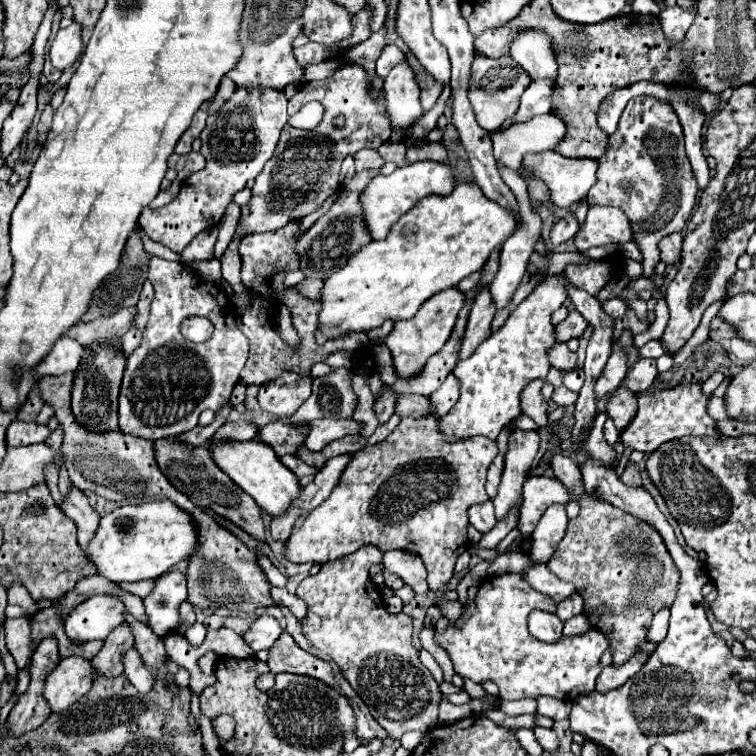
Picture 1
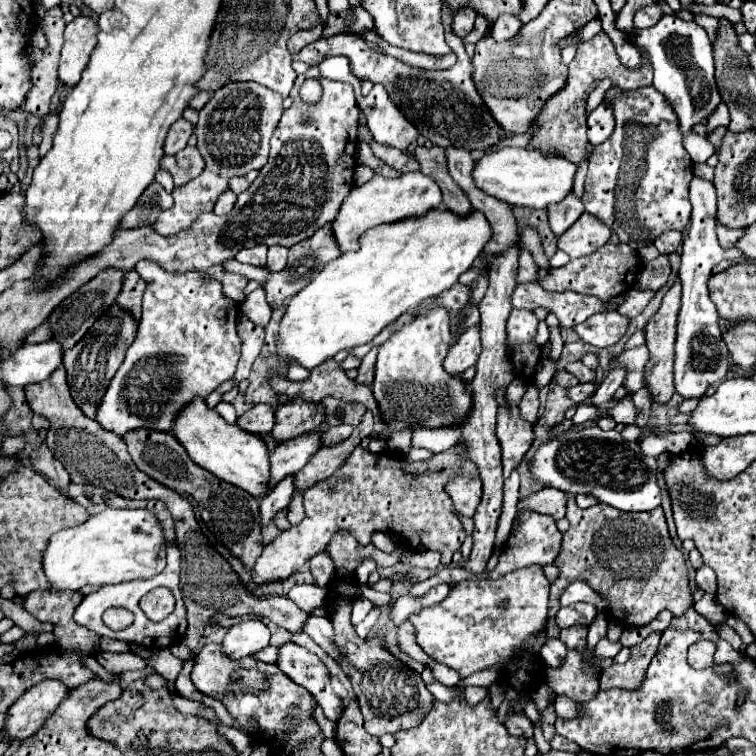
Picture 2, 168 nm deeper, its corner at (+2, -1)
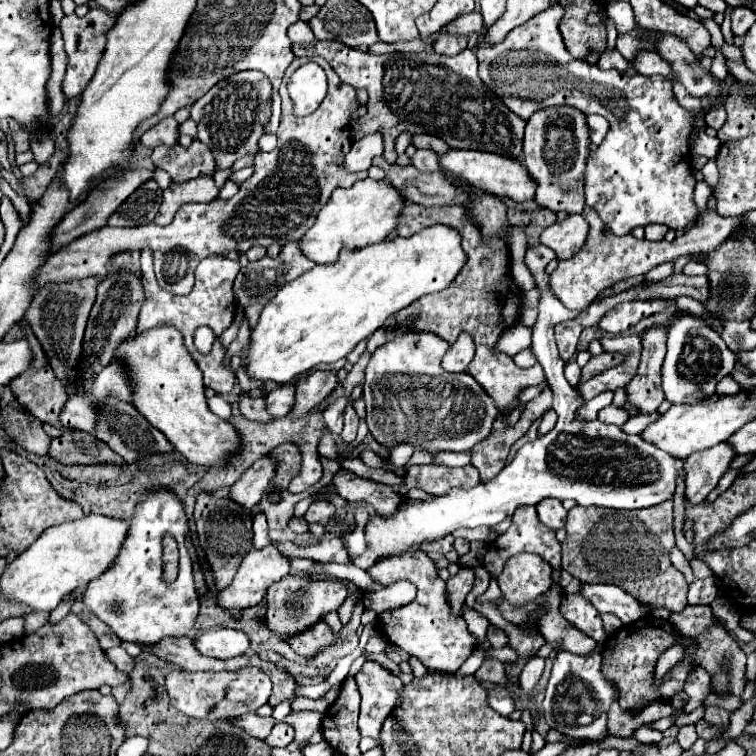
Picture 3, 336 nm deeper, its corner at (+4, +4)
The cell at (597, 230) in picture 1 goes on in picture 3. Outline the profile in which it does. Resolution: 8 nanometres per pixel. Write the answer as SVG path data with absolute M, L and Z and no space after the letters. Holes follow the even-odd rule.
M568 215L564 221L556 221L554 225L542 231L542 245L556 251L558 259L574 257L588 239L590 225L582 215Z

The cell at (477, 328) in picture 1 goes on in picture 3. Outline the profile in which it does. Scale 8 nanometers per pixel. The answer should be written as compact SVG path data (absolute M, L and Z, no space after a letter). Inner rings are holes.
M462 333L454 345L450 345L448 353L442 359L442 369L448 373L462 373L470 365L474 357L474 339L468 333Z

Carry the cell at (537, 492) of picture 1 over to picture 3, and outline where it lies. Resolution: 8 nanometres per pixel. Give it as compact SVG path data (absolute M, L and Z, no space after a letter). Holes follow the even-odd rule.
M542 499L538 505L538 517L550 529L560 529L566 523L566 509L558 499Z

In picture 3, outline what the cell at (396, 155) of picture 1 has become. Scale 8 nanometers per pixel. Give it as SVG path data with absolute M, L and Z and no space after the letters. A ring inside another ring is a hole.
M418 149L414 155L412 155L412 165L420 171L438 171L440 165L438 165L438 157L436 153L428 151L428 149Z

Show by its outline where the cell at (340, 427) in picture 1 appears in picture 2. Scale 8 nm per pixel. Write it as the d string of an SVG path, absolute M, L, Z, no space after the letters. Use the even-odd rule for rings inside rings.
M304 434L292 440L282 442L270 454L270 484L278 484L284 476L296 474L300 468L306 466L310 456L320 448L320 434Z

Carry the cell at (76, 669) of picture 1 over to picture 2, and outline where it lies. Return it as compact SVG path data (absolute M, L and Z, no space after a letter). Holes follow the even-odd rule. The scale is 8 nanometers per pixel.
M44 680L36 686L32 686L30 690L26 690L12 706L10 710L6 712L6 720L4 720L4 728L2 732L6 734L6 722L8 722L8 742L14 742L14 740L24 740L28 736L32 736L34 732L38 732L44 724L44 720L58 708L58 704L68 696L68 690L62 682L58 680Z

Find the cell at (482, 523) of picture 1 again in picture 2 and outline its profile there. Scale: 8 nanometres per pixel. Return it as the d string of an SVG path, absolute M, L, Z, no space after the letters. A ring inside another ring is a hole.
M456 476L446 484L446 492L452 498L454 508L464 516L474 516L476 506L482 498L482 482L480 478L470 476Z

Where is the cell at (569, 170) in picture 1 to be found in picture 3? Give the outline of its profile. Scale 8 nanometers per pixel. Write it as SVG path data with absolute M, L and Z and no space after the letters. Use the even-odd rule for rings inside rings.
M452 149L448 155L440 157L440 167L450 175L450 177L460 177L466 179L470 185L480 187L496 197L506 197L514 203L524 203L524 201L534 201L534 191L538 183L534 177L528 173L528 169L522 165L520 159L508 157L508 155L498 155L498 153L486 153L486 151L466 151L466 149Z

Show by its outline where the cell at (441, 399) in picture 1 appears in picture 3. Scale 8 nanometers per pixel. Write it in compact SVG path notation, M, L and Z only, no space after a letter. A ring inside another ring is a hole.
M522 323L508 327L500 339L494 345L494 353L506 353L510 357L514 357L516 353L524 351L530 347L532 341L532 327L526 327Z

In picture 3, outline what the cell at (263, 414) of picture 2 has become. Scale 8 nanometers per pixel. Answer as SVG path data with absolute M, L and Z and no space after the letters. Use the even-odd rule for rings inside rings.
M292 385L290 387L278 387L266 395L266 411L274 419L288 415L288 411L292 409L292 403L294 403L294 387Z

